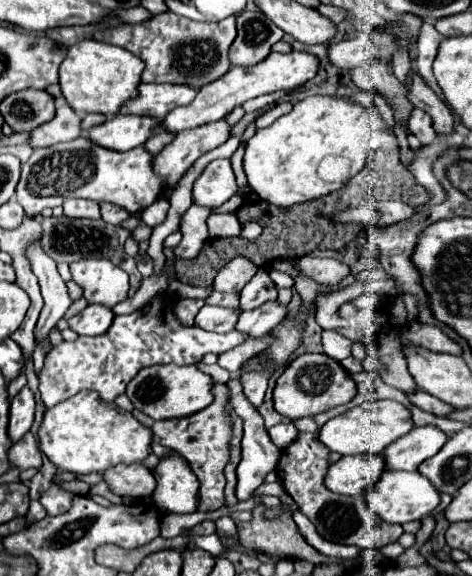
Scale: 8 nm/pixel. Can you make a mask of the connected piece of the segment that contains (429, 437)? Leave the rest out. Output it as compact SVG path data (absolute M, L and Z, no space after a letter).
M437 426L413 428L409 434L405 434L405 438L399 438L383 450L387 470L413 472L423 460L435 456L445 442L447 436L443 430L437 430Z

